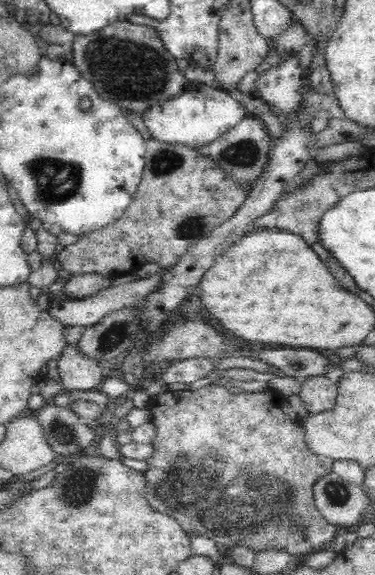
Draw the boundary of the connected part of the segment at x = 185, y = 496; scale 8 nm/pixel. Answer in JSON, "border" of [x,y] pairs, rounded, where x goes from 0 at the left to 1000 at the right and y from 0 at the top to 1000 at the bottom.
{"border":[[[576,664],[523,678],[499,678],[488,689],[483,687],[477,699],[467,699],[467,706],[419,703],[403,692],[397,732],[413,739],[419,760],[405,769],[413,786],[400,793],[397,800],[389,800],[397,814],[384,821],[387,837],[392,837],[384,864],[408,887],[448,894],[467,904],[475,904],[499,930],[533,930],[557,936],[603,965],[632,950],[661,951],[683,963],[715,955],[731,955],[760,958],[776,965],[813,965],[848,958],[859,951],[869,953],[885,948],[885,939],[896,936],[893,927],[899,918],[877,911],[843,882],[837,871],[837,842],[856,828],[888,821],[893,800],[883,795],[859,795],[856,791],[835,790],[829,781],[821,779],[805,732],[792,725],[787,713],[776,713],[765,687],[755,687],[723,675],[701,677],[693,682],[619,685],[605,680],[597,666]]]}

